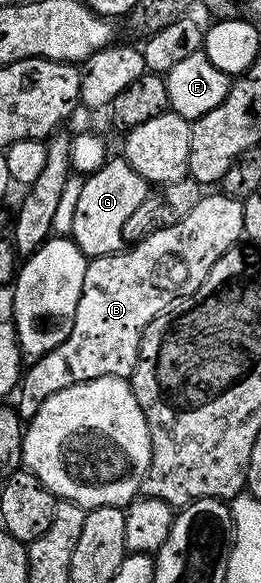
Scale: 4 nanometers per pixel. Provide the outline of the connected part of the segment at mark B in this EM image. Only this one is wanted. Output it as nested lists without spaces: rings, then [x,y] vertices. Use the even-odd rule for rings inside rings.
[[[205,193],[187,217],[167,225],[169,227],[150,232],[133,247],[131,244],[113,255],[89,258],[86,277],[82,277],[82,297],[78,297],[78,309],[74,309],[74,321],[66,341],[50,349],[41,359],[31,360],[26,377],[18,384],[21,420],[32,419],[42,405],[44,395],[36,388],[40,375],[68,375],[71,371],[120,375],[119,365],[108,363],[108,343],[104,339],[124,339],[126,346],[139,348],[146,325],[177,301],[192,295],[198,285],[206,281],[210,269],[214,269],[214,261],[241,242],[244,205],[241,200],[223,193]]]

